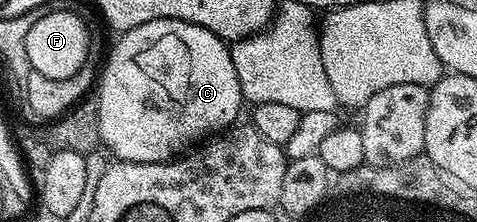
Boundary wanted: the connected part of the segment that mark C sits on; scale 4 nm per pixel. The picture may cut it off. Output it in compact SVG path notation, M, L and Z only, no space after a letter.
M163 18L162 20L150 20L133 30L123 31L117 38L120 39L117 40L116 47L113 50L111 47L107 51L106 61L99 71L98 90L100 86L100 99L96 98L94 102L98 116L100 140L105 147L108 145L108 150L112 153L111 157L113 159L122 162L171 162L173 158L183 155L189 148L195 147L201 140L207 139L213 132L227 131L239 119L236 117L240 114L240 106L245 105L245 100L244 93L240 91L240 85L238 84L238 72L234 72L232 51L229 43L225 42L223 38L214 36L214 32L210 32L198 24Z

